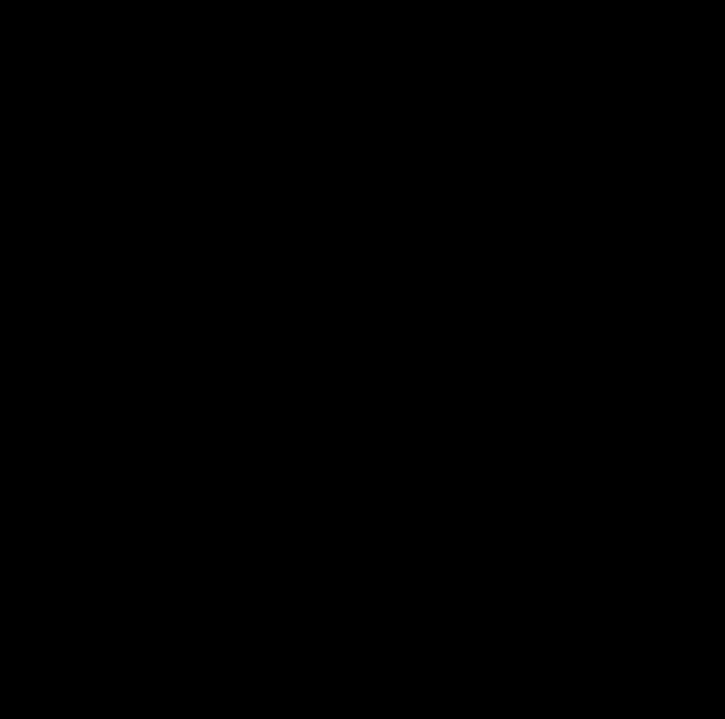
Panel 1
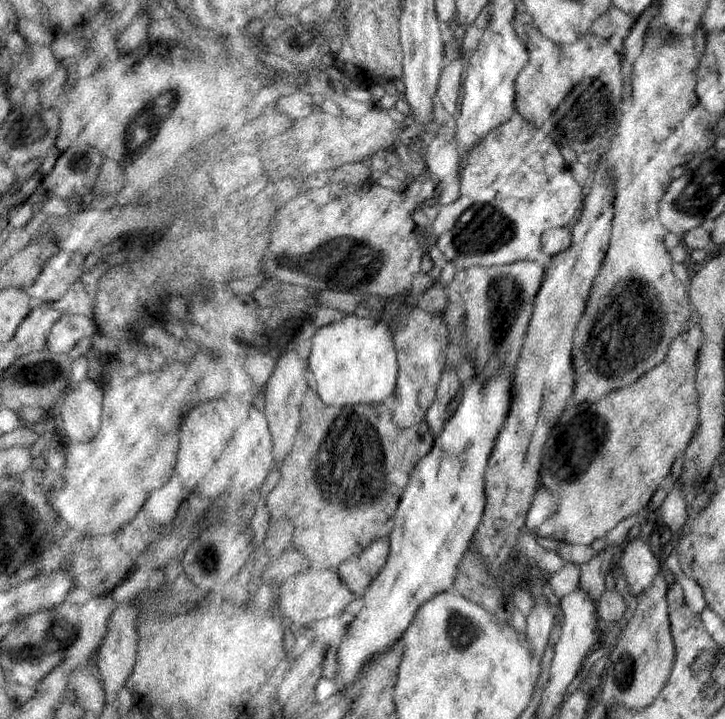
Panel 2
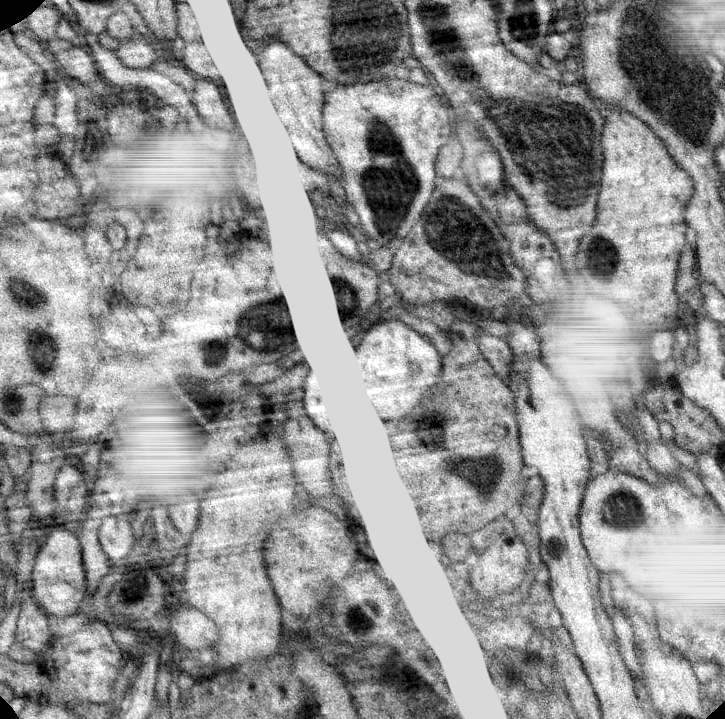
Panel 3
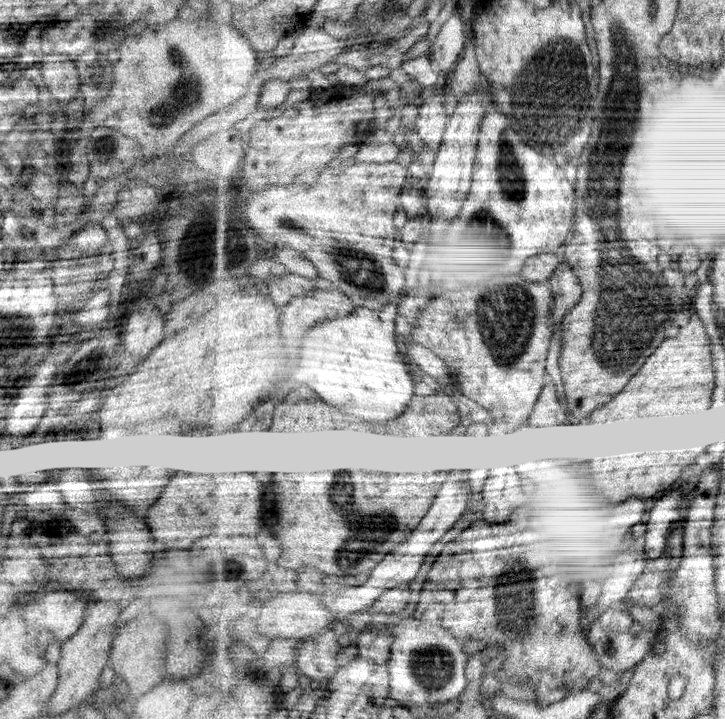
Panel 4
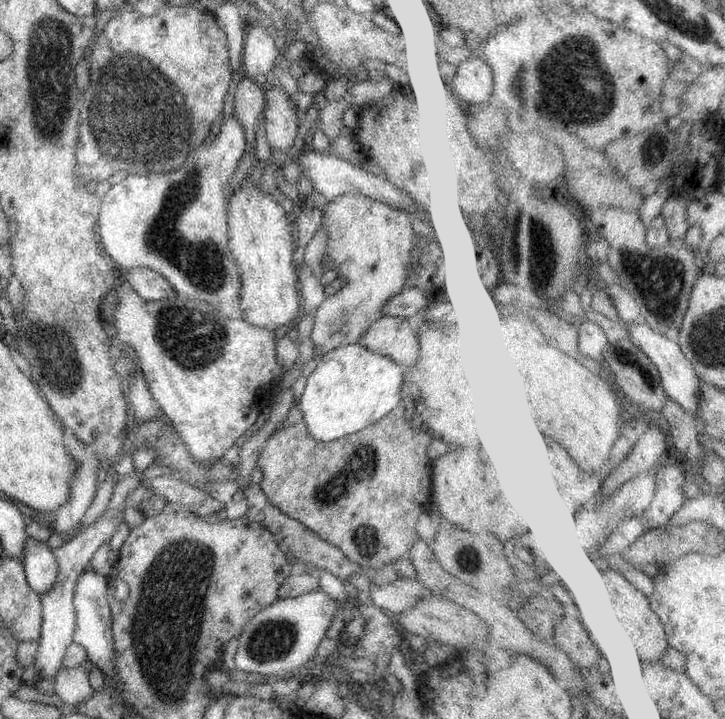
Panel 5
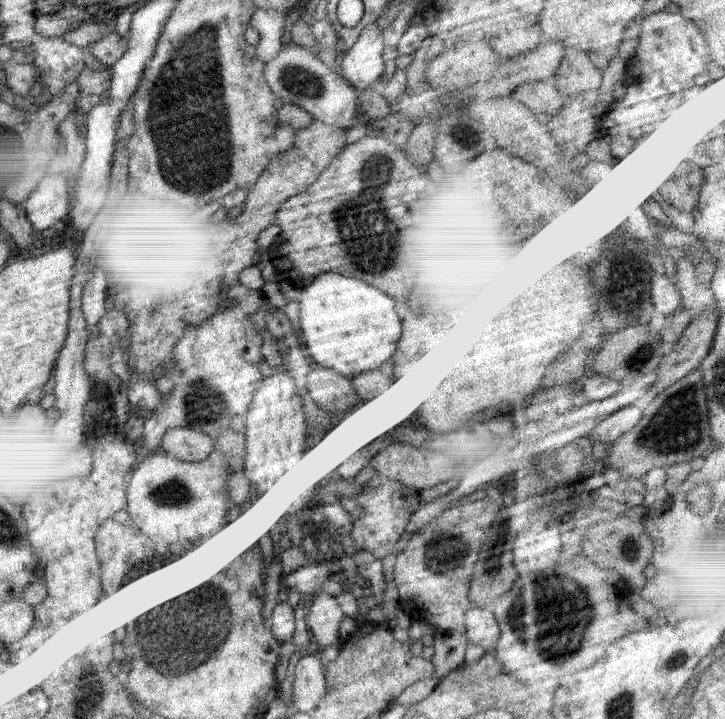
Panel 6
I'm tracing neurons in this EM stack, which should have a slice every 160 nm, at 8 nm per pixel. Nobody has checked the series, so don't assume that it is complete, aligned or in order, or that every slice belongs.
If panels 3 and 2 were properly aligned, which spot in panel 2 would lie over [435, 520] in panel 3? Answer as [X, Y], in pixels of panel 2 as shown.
[293, 517]

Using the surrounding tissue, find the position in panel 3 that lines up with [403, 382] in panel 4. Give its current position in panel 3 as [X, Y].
[431, 350]

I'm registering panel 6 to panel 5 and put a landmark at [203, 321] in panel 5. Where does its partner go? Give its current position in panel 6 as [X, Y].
[219, 418]

